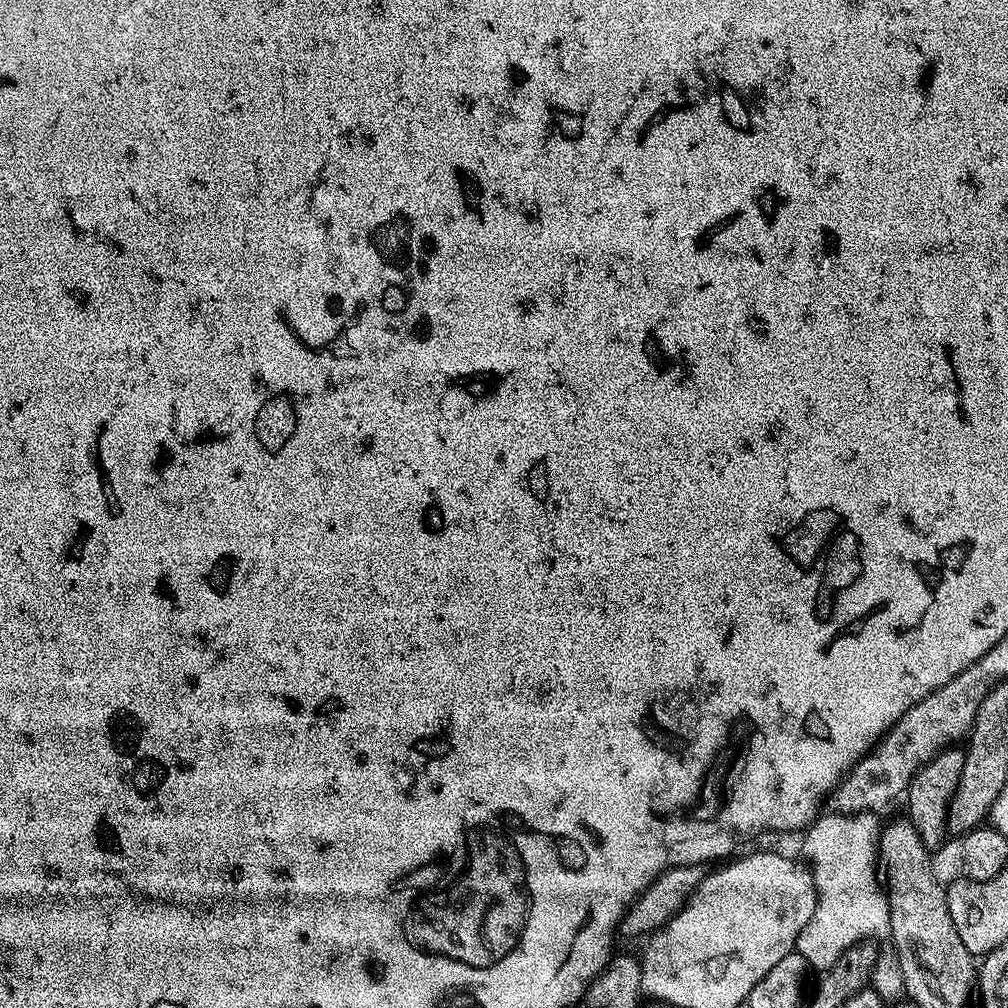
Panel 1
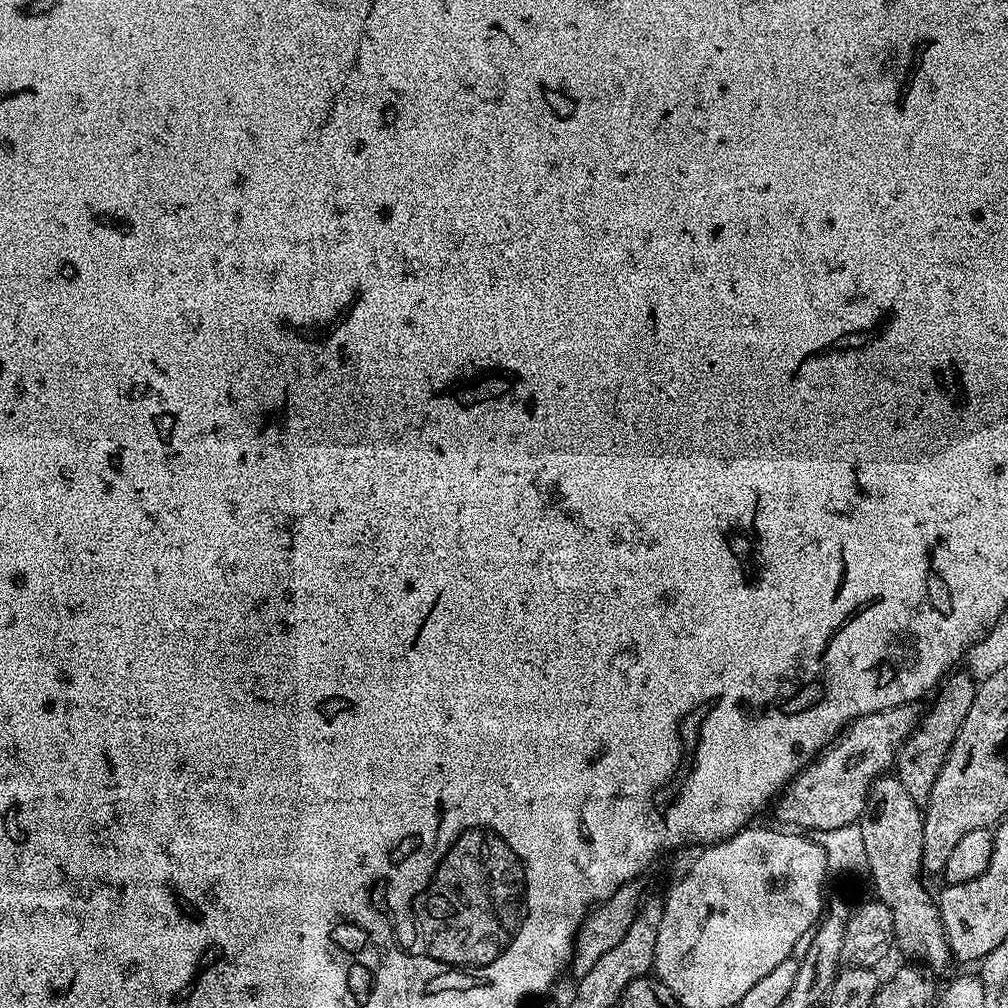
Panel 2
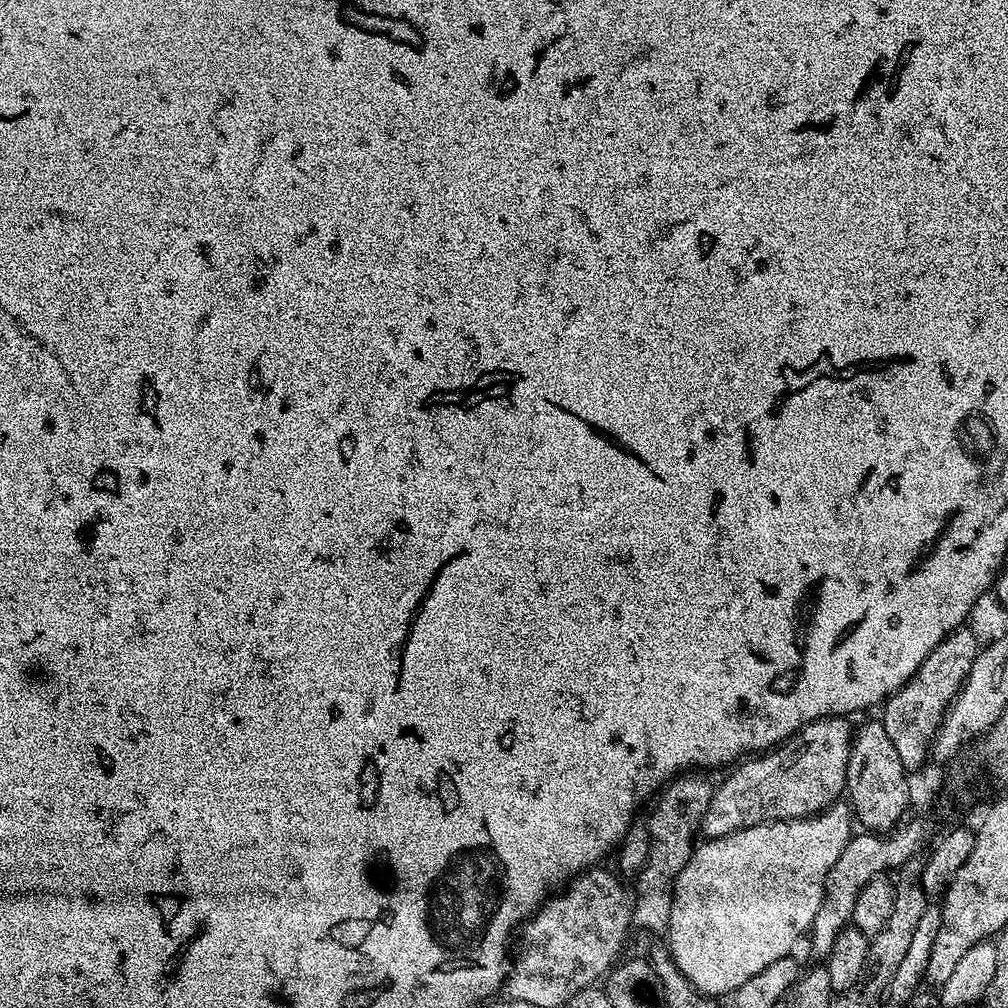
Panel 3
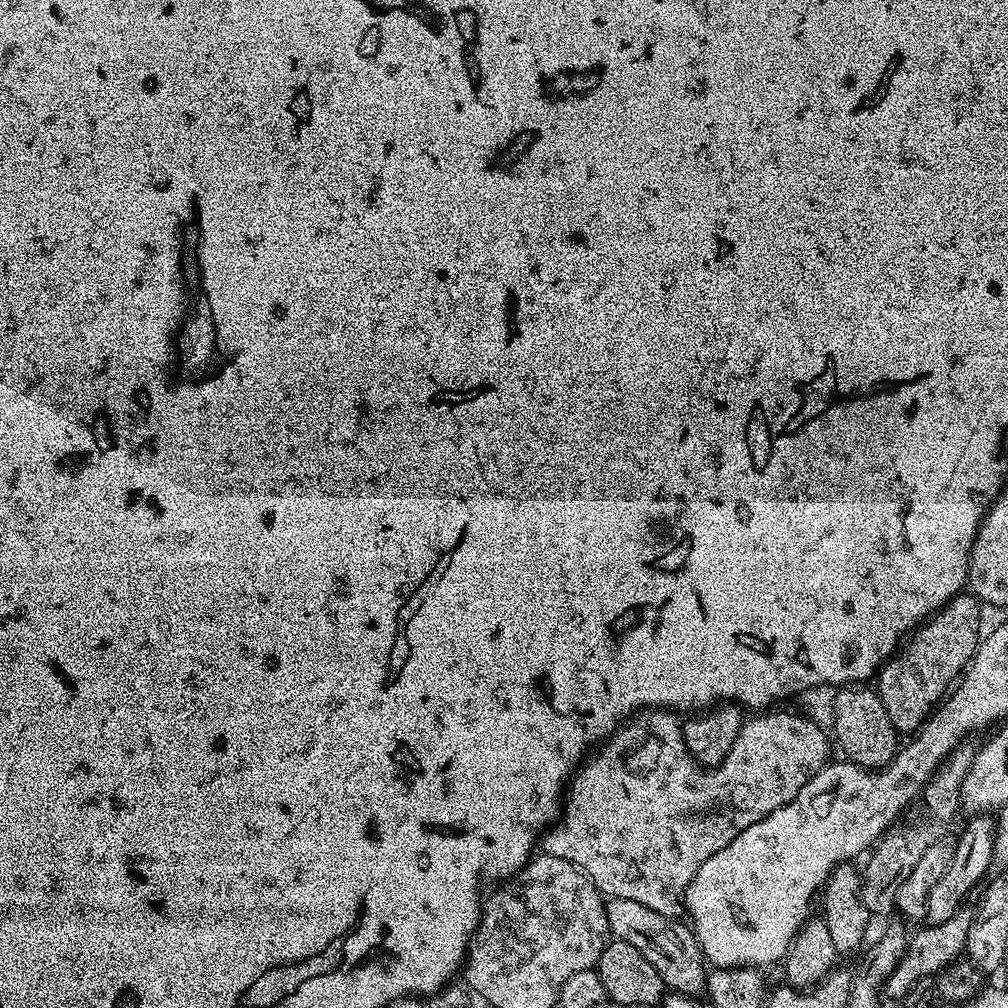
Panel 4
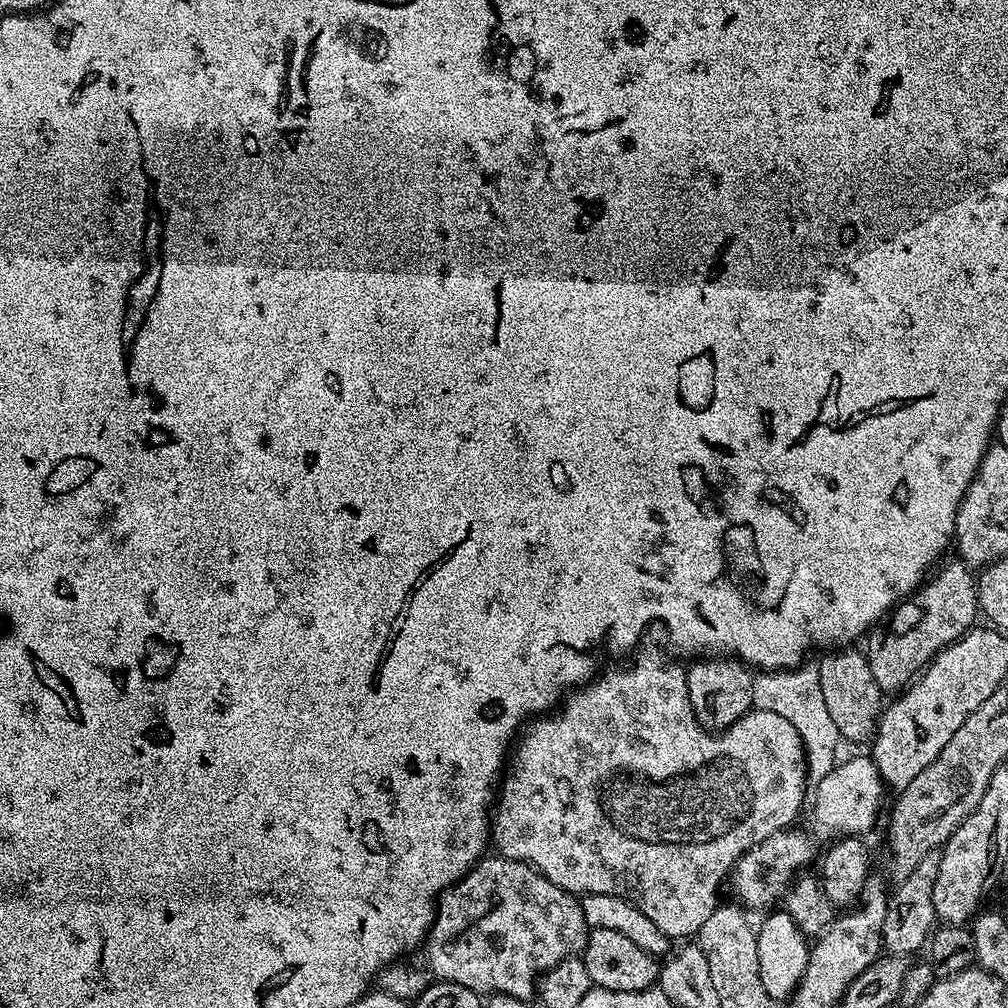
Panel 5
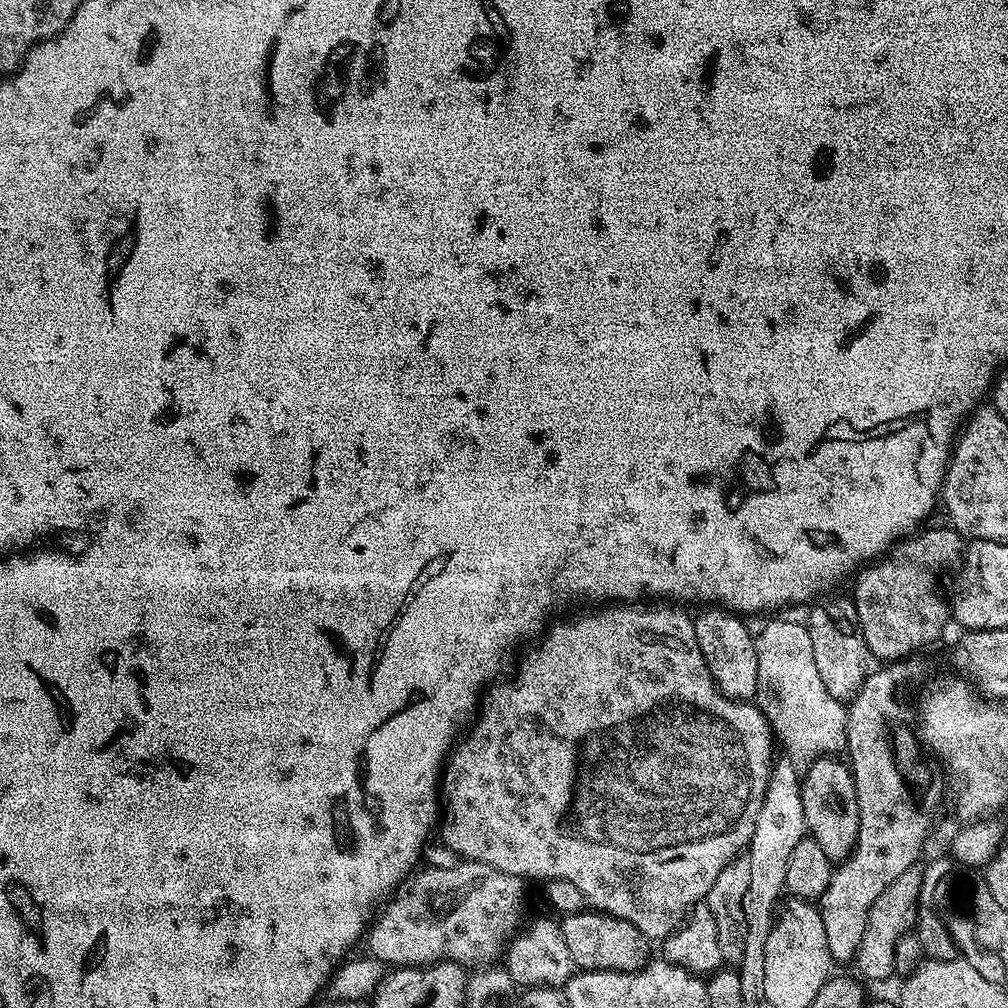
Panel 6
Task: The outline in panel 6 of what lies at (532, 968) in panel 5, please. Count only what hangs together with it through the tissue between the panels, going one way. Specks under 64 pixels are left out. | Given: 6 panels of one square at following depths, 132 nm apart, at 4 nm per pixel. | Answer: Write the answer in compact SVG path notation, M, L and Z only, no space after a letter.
M473 860L456 863L460 864L453 868L421 867L408 879L400 881L366 929L367 955L371 959L388 966L423 966L445 962L461 966L488 966L495 961L492 959L496 955L496 959L501 955L509 938L525 923L525 877L511 876L494 866L486 866Z

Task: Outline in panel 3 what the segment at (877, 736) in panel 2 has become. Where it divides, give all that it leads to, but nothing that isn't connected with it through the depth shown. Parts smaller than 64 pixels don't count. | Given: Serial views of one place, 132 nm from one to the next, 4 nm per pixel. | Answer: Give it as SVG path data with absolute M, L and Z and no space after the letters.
M821 716L819 720L811 720L811 722L804 725L799 732L794 733L793 736L789 736L783 744L778 744L775 748L770 748L763 754L752 754L747 758L741 759L739 763L729 771L733 772L730 773L721 784L719 781L719 783L715 785L712 793L712 801L704 815L704 823L702 825L703 835L708 838L728 836L732 832L737 832L750 826L758 826L769 820L800 820L803 816L814 816L818 812L823 812L824 809L830 807L830 805L837 803L837 801L845 795L848 782L848 760L851 758L852 738L854 735L853 725L848 725L848 722L849 721L842 716Z

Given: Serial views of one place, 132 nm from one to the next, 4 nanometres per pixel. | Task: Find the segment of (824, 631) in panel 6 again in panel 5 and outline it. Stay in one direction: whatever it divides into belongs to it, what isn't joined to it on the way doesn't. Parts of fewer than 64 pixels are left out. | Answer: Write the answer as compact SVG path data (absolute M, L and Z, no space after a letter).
M848 646L843 650L832 650L824 661L818 664L823 697L827 709L834 718L834 723L841 737L848 740L871 741L876 734L876 726L882 711L882 693L874 674L870 674L867 655L863 651L855 652L855 647Z

